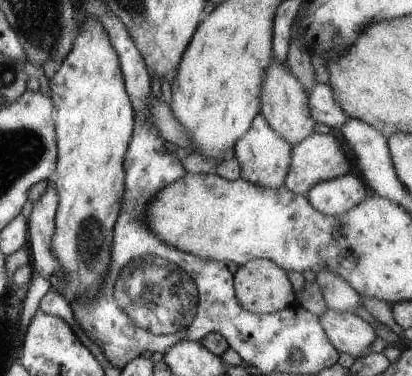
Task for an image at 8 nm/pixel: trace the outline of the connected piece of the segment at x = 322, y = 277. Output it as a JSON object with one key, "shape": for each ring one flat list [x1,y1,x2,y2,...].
{"shape":[[320,269,316,273,315,280,322,289,328,308,335,311,353,312,356,307,364,307,361,296,354,287,330,269]]}

